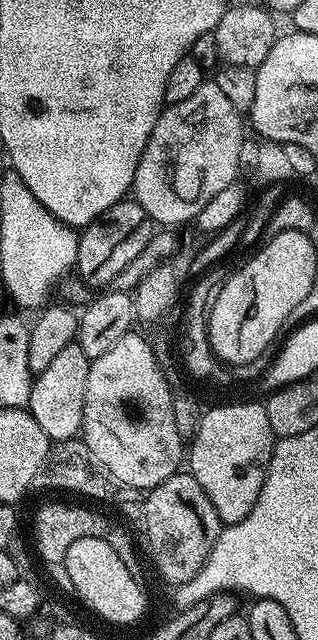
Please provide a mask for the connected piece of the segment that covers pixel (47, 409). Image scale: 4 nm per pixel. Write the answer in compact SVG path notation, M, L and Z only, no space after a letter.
M72 341L58 357L32 380L32 391L27 409L38 420L42 432L53 443L64 442L67 438L77 437L84 424L84 401L86 400L86 376L90 376L91 361L82 352L80 343Z

